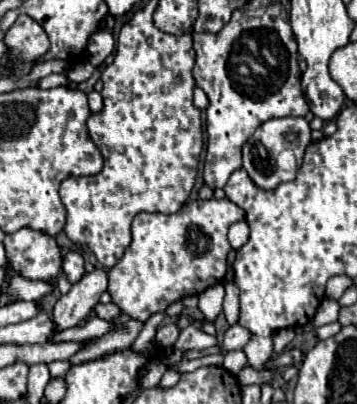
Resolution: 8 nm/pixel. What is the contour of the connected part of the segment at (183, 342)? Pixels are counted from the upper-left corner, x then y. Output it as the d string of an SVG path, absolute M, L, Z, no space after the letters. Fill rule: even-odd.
M195 319L189 327L185 327L175 343L177 349L183 349L183 351L189 351L189 349L209 349L209 347L215 347L217 345L217 337L213 335L207 335L201 331L201 321Z

